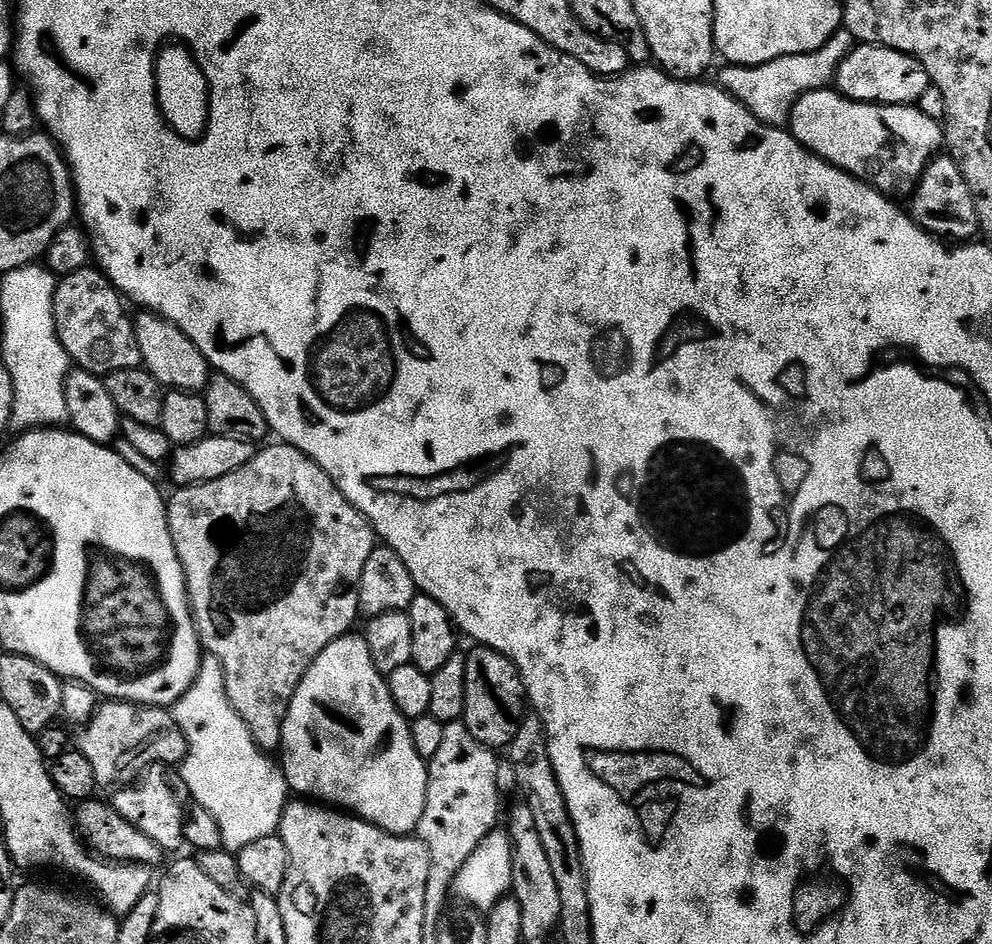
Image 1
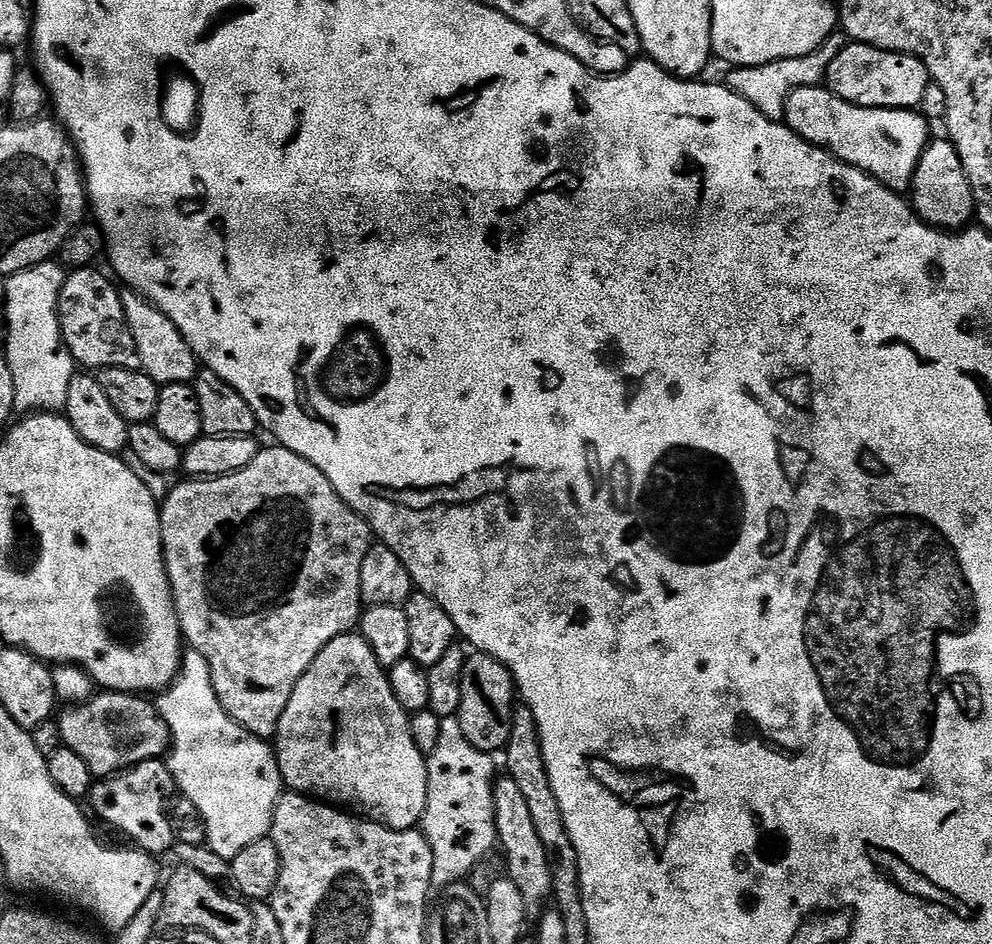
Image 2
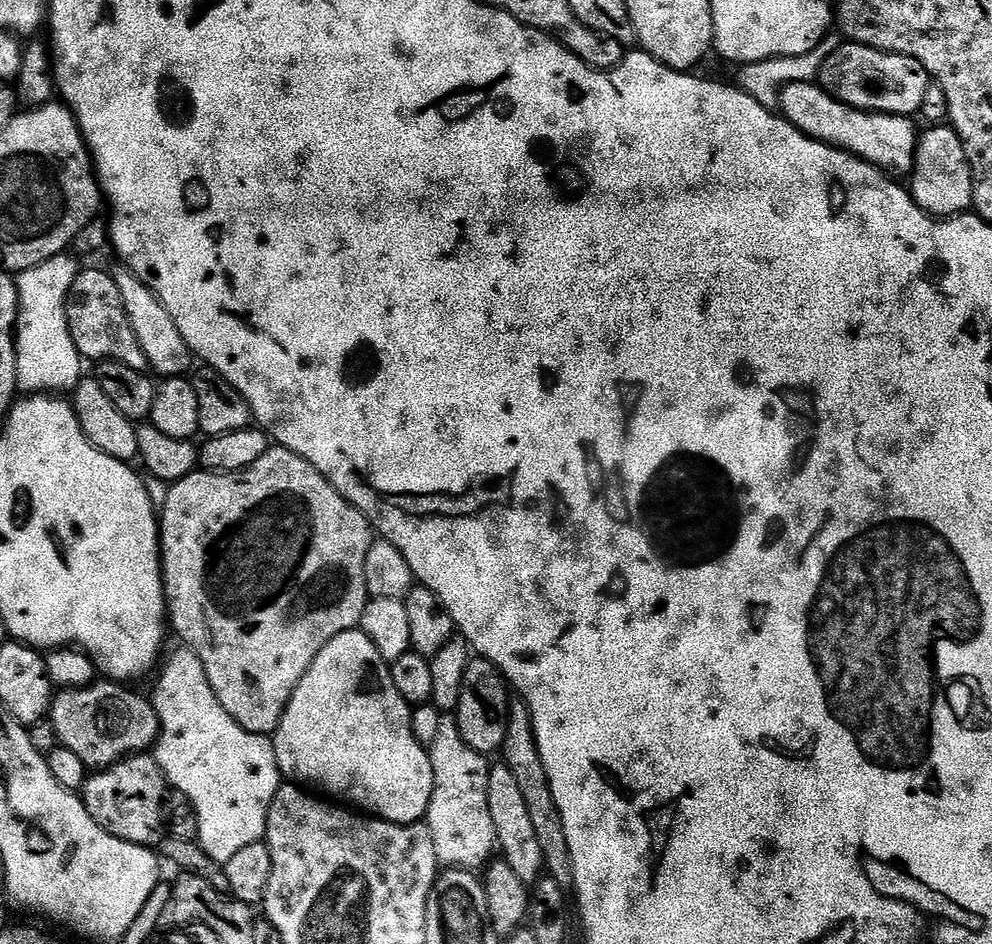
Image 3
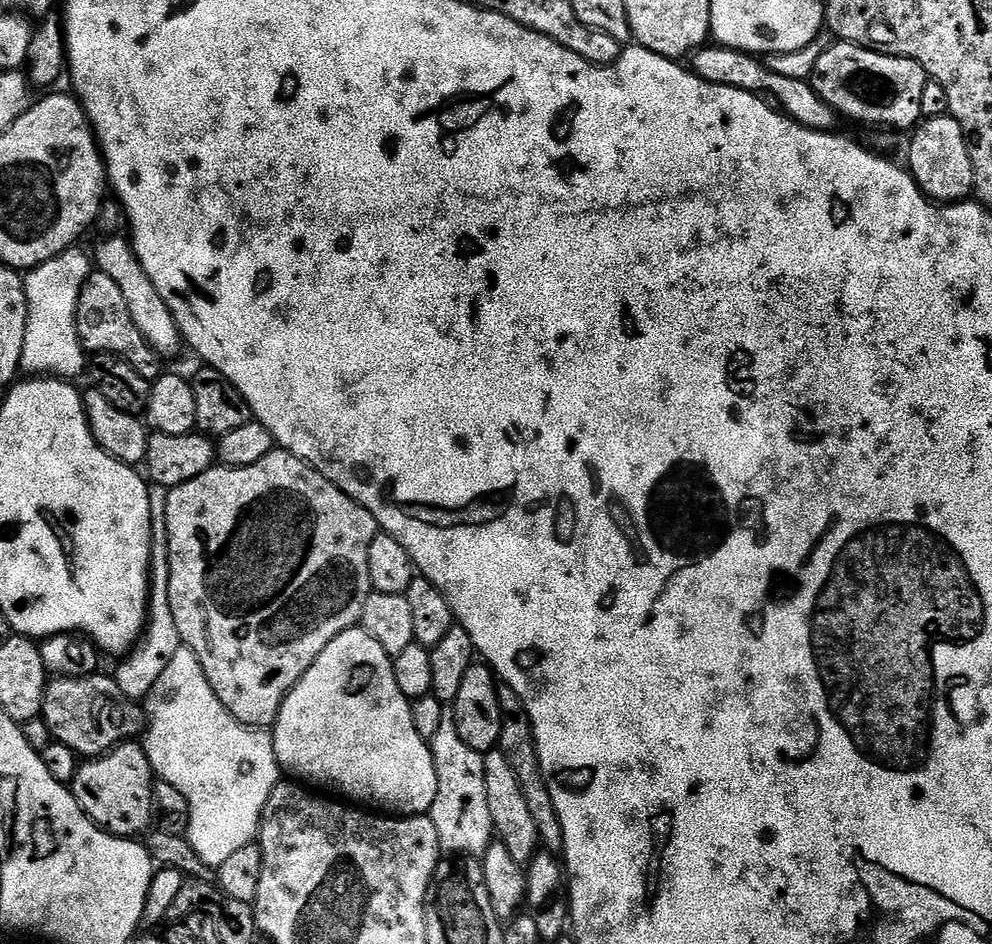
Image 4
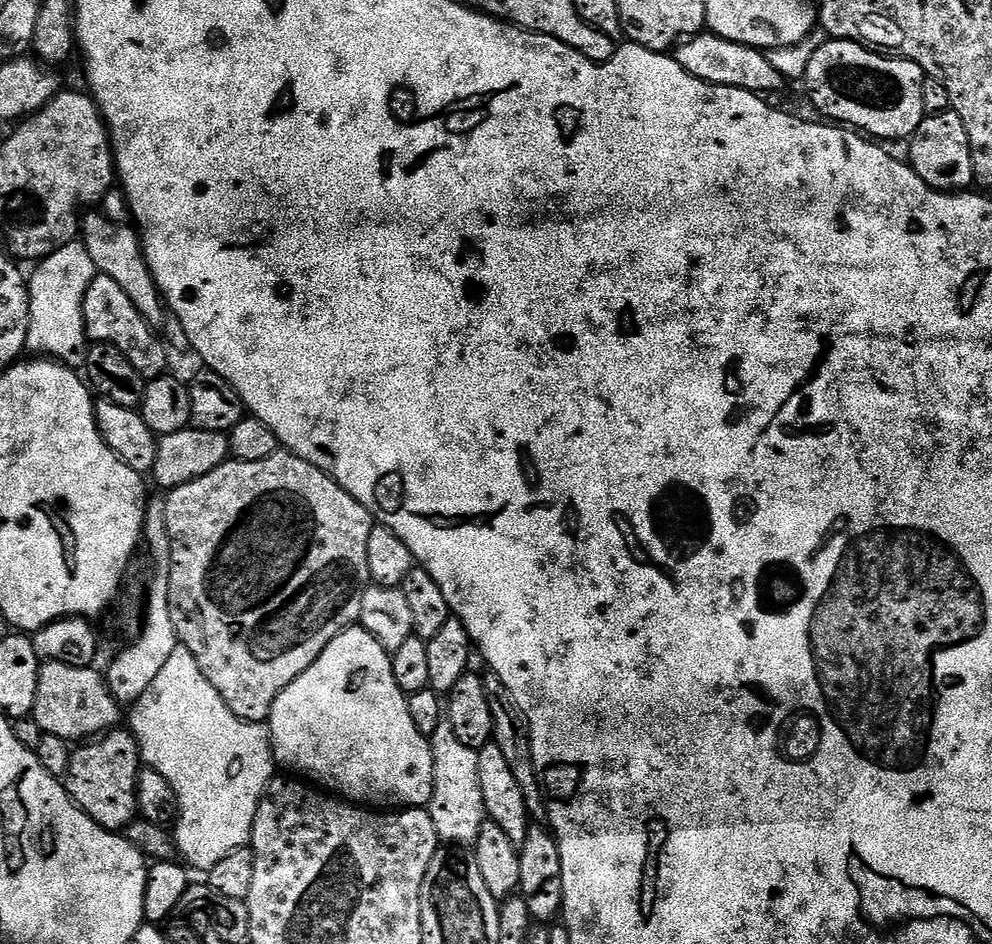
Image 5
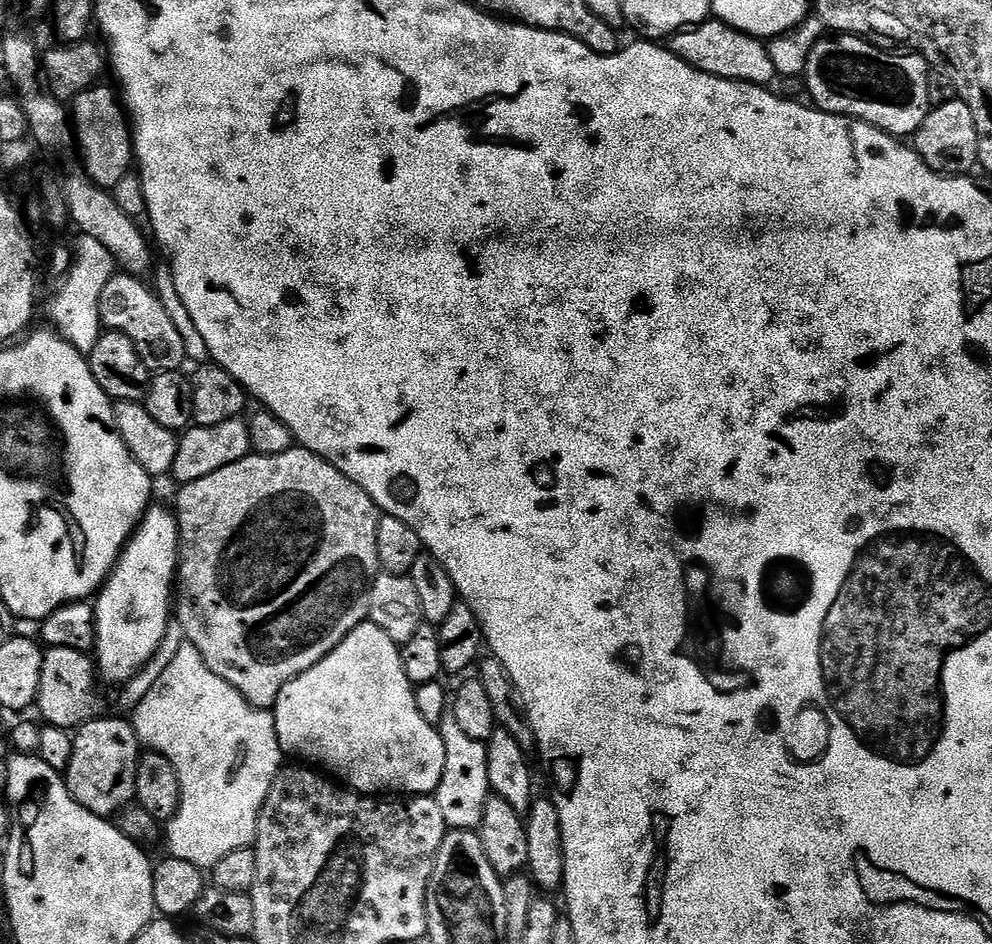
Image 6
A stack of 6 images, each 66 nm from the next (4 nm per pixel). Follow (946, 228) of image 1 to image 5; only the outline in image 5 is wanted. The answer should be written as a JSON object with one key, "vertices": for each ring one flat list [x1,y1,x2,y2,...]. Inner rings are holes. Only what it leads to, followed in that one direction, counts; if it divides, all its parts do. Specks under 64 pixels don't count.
{"vertices":[[949,110,933,116,925,115,924,121,910,138,908,146,907,163,912,165,922,182,926,182,936,191,962,192,973,187,972,147,966,134,966,126,957,112]]}

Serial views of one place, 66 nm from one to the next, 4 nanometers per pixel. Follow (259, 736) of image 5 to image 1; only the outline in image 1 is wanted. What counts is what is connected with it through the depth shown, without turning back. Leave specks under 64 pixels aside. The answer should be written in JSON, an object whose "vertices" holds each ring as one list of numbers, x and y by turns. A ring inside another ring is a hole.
{"vertices":[[205,655,201,659,196,680,191,690,174,705,174,715,188,743,188,752,178,768,179,775,184,777,189,797,214,818,224,851,235,854,242,850,242,846,250,846,250,842,258,842,258,838,275,833,284,808,290,802,288,779,281,765,277,761,275,764,269,753,260,751,250,730,245,728,242,718,234,710,226,694,224,671,218,658]]}

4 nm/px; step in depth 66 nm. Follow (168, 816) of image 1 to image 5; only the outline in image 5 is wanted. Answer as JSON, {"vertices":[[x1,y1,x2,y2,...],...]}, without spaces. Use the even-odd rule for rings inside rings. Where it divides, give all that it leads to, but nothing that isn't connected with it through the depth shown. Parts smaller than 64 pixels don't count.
{"vertices":[[113,730,73,751,66,777,68,795,95,824,119,833,138,816,136,787,142,771,140,747,131,731],[80,748,80,749,79,749]]}

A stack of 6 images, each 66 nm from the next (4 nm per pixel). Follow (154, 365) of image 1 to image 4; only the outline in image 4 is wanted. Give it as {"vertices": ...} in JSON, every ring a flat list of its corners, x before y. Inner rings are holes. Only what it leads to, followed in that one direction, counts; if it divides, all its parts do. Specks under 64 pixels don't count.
{"vertices":[[122,236,107,237,99,242,96,252,93,251,92,254,95,267,117,283,126,301,127,310,134,320,134,326,142,330,142,338,146,338,146,342,150,342,152,349,162,358,178,355,180,348,182,349,182,337,174,314,170,314,170,306,162,302,162,294,154,290,154,282,150,282,146,270,142,270,142,262,138,262,131,243]]}

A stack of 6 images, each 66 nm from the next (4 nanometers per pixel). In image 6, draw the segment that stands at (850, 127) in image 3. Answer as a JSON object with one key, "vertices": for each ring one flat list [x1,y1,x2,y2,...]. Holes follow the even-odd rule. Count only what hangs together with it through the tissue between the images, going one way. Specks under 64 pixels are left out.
{"vertices":[[705,22,695,25,691,30,676,33,671,37,670,50,691,68,697,68,700,72,716,76,720,80,752,82,763,68,768,70,772,67,765,45,761,41,731,31,719,22]]}

